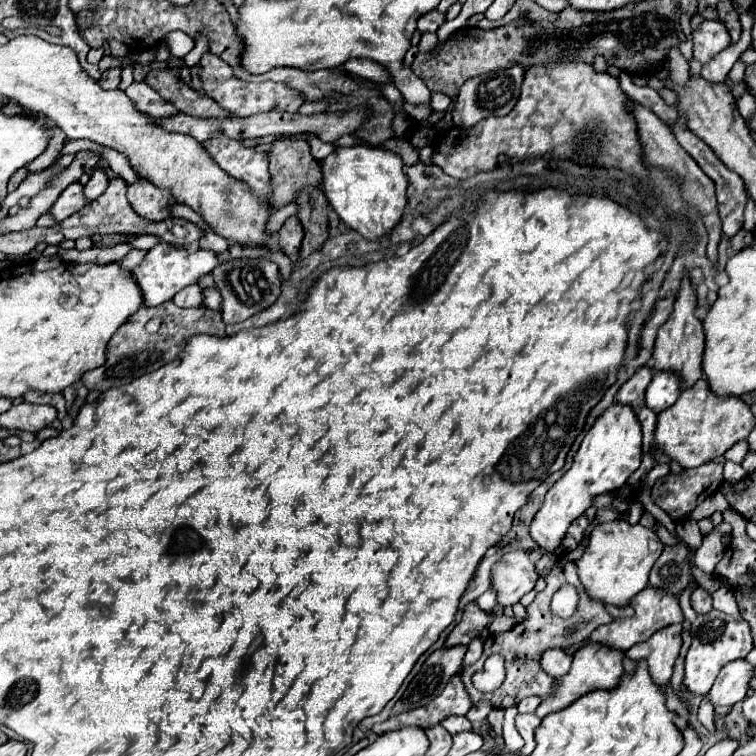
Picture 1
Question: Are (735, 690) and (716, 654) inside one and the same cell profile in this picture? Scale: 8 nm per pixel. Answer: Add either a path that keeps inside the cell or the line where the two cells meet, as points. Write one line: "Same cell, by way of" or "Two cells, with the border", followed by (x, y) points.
Two cells, with the border (705, 697), (713, 687), (721, 670), (726, 665), (729, 665), (729, 662), (745, 659)

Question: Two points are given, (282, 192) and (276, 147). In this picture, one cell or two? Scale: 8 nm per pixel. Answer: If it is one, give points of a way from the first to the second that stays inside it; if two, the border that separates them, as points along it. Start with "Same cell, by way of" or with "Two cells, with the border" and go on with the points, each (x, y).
Same cell, by way of (289, 170)

